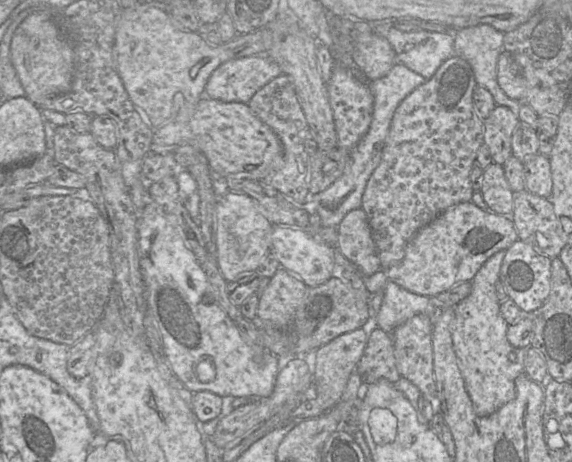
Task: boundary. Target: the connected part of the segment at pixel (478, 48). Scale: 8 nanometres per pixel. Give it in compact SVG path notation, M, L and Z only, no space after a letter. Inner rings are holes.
M489 24L453 31L454 54L471 65L477 85L492 94L496 105L506 106L518 116L521 102L509 98L497 81L497 63L504 50L504 33Z

